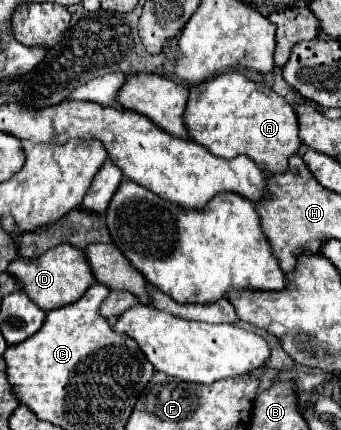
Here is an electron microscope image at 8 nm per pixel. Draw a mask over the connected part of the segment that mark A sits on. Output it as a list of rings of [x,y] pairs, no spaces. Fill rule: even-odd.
[[[225,72],[215,76],[213,80],[207,80],[205,84],[193,86],[185,110],[185,124],[191,134],[191,140],[205,146],[211,154],[219,158],[235,158],[239,154],[247,154],[251,160],[257,162],[257,166],[261,166],[261,170],[269,174],[285,172],[289,156],[297,154],[301,146],[295,108],[283,96],[273,92],[269,86],[257,84],[247,76],[243,76],[241,72]]]

